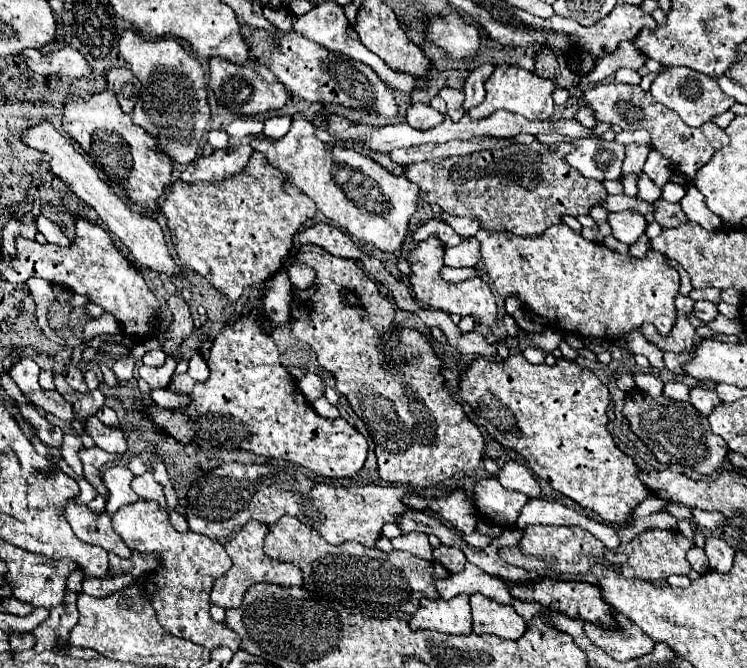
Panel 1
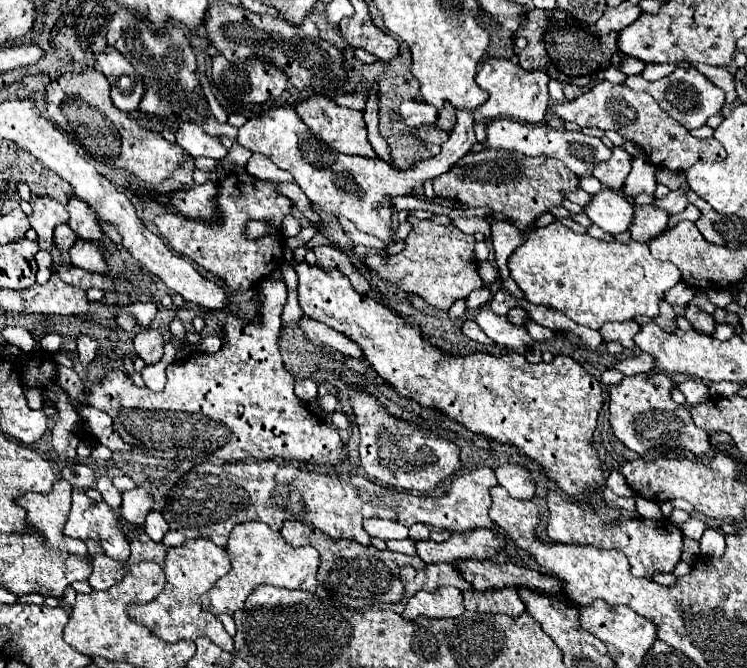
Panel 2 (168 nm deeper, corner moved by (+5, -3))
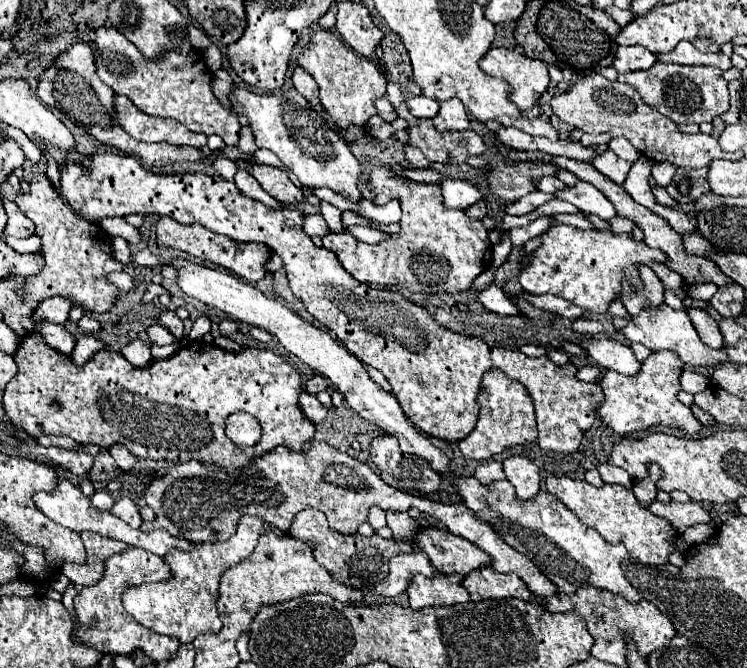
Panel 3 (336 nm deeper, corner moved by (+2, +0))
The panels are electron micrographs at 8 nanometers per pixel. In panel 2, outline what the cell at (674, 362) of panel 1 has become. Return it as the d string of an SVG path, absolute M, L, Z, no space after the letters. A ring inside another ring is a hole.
M650 354L630 356L630 358L614 362L614 368L620 370L624 376L638 376L638 374L644 374L646 370L650 372L650 370L654 370L654 366L656 366L656 360Z

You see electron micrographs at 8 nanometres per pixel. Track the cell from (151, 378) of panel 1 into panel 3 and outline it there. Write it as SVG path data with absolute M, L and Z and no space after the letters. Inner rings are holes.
M167 311L161 315L161 325L165 325L175 339L183 339L183 321L175 315L175 311Z

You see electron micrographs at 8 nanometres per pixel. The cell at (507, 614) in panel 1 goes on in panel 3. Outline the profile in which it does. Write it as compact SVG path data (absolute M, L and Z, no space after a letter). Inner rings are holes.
M477 569L463 579L463 587L469 591L471 601L485 601L485 599L505 599L517 597L523 601L531 599L531 591L517 575L503 575L495 569Z

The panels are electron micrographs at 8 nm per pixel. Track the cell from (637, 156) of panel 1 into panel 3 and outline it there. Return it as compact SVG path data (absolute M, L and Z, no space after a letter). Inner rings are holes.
M607 149L605 153L601 153L599 157L595 157L593 165L597 167L597 171L601 171L603 175L607 175L611 181L615 181L617 185L621 185L631 169L631 163L617 157L611 149Z

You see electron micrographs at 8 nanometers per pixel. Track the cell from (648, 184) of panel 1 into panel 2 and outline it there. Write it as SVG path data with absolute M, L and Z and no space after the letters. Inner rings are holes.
M644 156L634 158L632 160L632 170L626 178L624 190L630 196L638 196L638 194L654 194L656 190L656 166L652 166Z

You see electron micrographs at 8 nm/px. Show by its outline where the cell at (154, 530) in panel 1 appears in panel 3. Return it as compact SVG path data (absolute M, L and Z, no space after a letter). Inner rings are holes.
M243 517L239 521L237 533L227 541L195 543L191 551L171 549L165 555L165 565L171 569L173 577L167 583L153 583L127 589L123 593L125 611L143 627L161 635L177 637L181 643L191 643L201 633L217 633L221 629L221 621L215 609L219 577L223 575L223 571L245 559L255 549L261 531L275 531L277 535L285 535L277 527L271 527L261 519Z

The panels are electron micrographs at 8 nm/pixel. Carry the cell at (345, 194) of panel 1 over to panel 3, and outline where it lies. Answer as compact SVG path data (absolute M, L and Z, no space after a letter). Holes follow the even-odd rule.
M233 89L231 103L235 107L235 113L241 113L249 119L255 145L273 151L303 185L327 187L343 195L351 203L359 203L363 199L357 189L357 183L363 175L361 161L351 153L349 145L331 127L327 127L325 123L317 123L317 119L321 117L311 111L309 103L301 99L295 89L275 91L271 95L255 95L247 89Z

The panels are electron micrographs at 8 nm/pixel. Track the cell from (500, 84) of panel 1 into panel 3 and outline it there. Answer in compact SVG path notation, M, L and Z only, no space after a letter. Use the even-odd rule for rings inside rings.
M489 49L479 67L489 77L499 77L511 87L511 101L523 111L537 105L549 87L547 65L537 59L515 53L513 49Z

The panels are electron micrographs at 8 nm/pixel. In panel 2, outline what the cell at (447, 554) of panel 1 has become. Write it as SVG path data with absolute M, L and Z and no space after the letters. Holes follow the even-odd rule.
M472 530L468 534L452 534L450 540L438 544L432 540L416 540L416 554L424 562L456 562L466 558L498 558L504 542L490 530Z

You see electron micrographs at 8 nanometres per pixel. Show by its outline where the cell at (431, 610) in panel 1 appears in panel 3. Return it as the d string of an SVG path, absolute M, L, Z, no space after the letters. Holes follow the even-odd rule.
M415 575L407 591L411 609L467 603L469 595L463 589L461 581L463 581L461 575L437 575L433 579L425 575Z

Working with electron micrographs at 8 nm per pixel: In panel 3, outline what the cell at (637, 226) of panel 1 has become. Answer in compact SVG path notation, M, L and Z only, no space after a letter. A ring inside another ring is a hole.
M579 181L573 187L567 187L565 191L557 191L555 193L559 199L573 203L575 207L579 207L579 211L583 213L591 213L597 215L605 221L611 221L613 217L617 217L617 211L613 207L613 203L609 203L609 199L597 191L597 187L593 187L591 183Z

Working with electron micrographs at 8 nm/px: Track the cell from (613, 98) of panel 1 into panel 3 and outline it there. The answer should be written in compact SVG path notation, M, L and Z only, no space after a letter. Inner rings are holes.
M593 73L577 81L567 93L551 99L553 113L581 129L583 133L609 133L611 137L625 137L635 149L639 149L651 161L669 161L675 167L707 167L713 159L729 159L731 153L725 153L713 135L683 133L671 119L659 115L655 107L649 107L639 91L627 83L609 81L601 73Z

